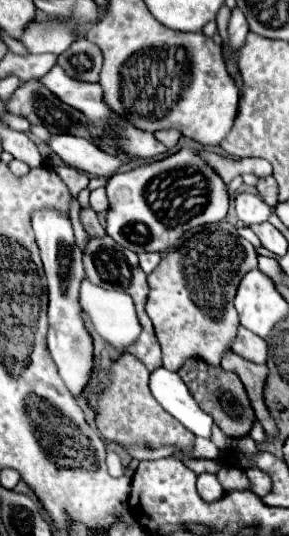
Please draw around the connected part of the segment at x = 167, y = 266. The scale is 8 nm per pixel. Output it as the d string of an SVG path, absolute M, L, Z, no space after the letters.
M225 220L197 230L179 248L161 258L159 266L147 276L147 314L159 338L167 370L177 372L187 358L201 358L211 366L221 362L239 328L239 316L233 306L237 284L253 268L257 268L255 248Z

